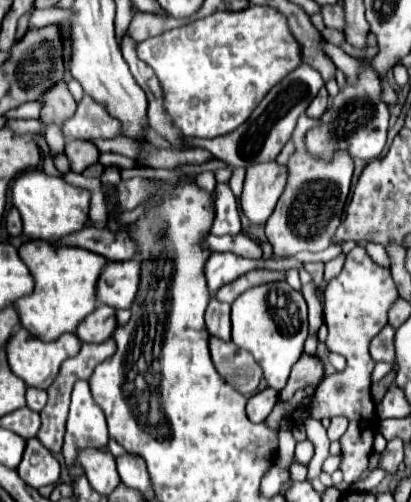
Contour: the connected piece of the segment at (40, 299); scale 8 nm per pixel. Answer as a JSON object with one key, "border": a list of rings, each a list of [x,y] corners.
{"border":[[[42,239],[24,243],[18,253],[36,281],[34,293],[16,303],[18,315],[22,315],[22,325],[42,341],[54,341],[64,333],[74,333],[76,327],[98,307],[96,287],[108,261],[102,255],[80,247],[62,247],[62,251],[54,251],[50,243]]]}

